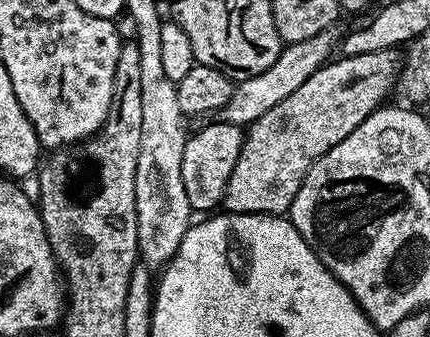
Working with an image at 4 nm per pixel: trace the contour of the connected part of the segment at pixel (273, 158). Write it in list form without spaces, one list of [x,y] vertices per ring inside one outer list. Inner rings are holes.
[[[394,48],[348,57],[339,55],[313,71],[313,75],[309,75],[309,79],[305,79],[305,83],[301,83],[293,95],[281,99],[277,107],[269,107],[269,111],[265,111],[265,115],[261,115],[261,119],[246,130],[241,155],[237,155],[237,167],[233,167],[233,175],[229,175],[229,183],[225,187],[222,208],[228,213],[286,214],[312,163],[337,147],[345,135],[352,133],[373,110],[380,108],[390,98],[387,96],[391,88],[396,88],[400,68],[401,53]]]

